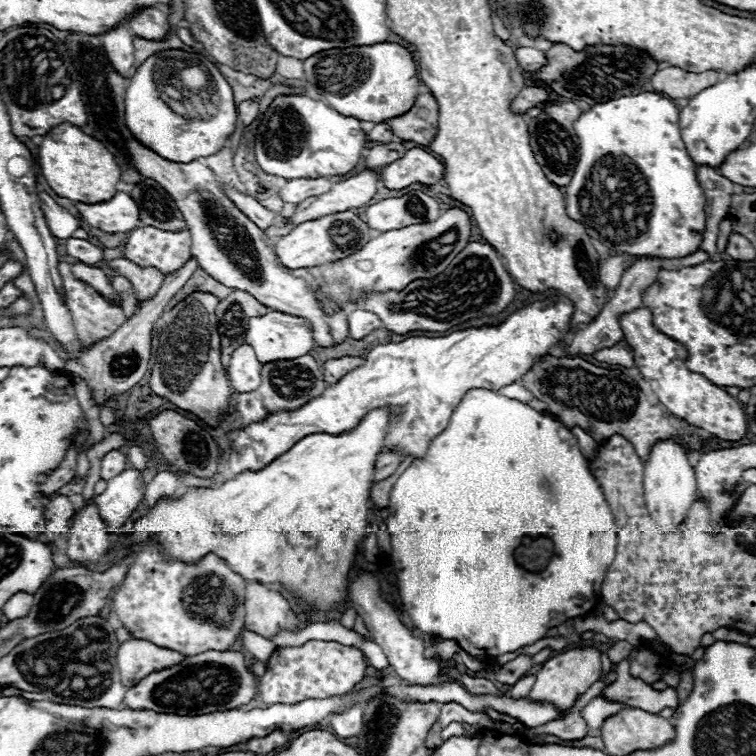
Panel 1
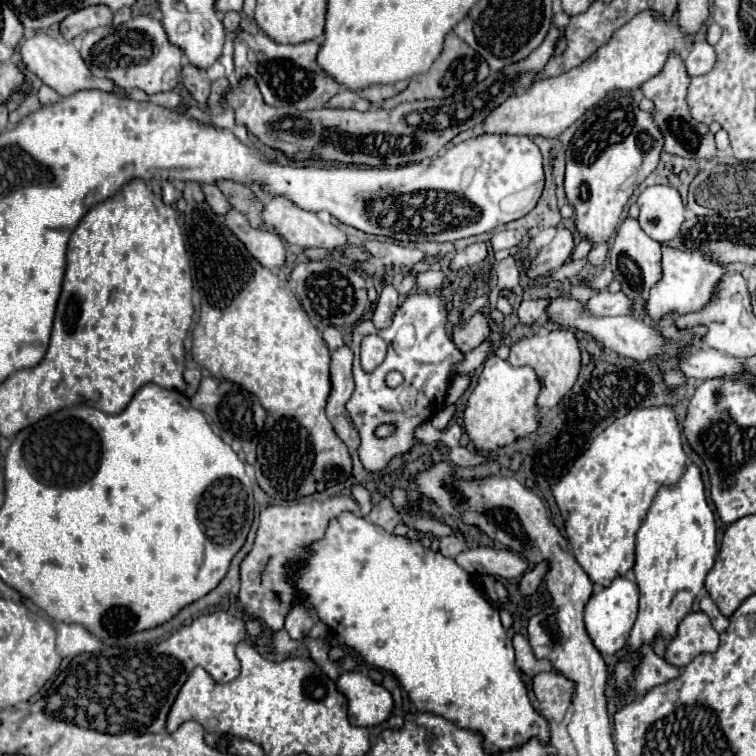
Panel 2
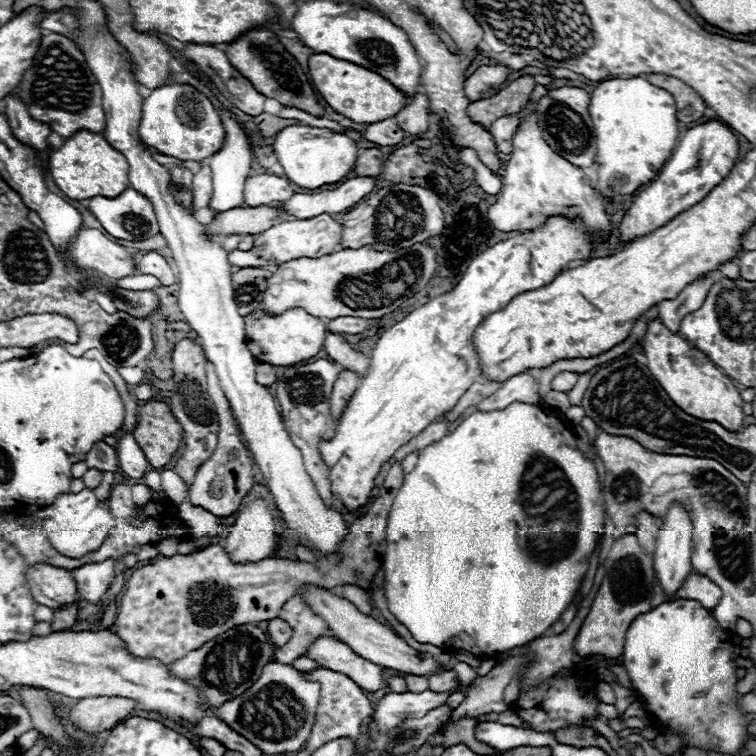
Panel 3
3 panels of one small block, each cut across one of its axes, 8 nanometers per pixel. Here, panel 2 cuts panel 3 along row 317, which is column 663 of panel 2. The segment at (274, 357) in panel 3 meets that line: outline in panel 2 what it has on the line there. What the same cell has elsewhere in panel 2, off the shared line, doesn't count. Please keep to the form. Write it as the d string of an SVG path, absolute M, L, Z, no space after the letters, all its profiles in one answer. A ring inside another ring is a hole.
M662 246L662 280L652 286L646 310L652 320L662 318L666 312L686 314L700 310L708 304L710 296L716 290L716 282L726 274L726 268L712 262L710 256L702 256L698 252L682 252L674 248Z

